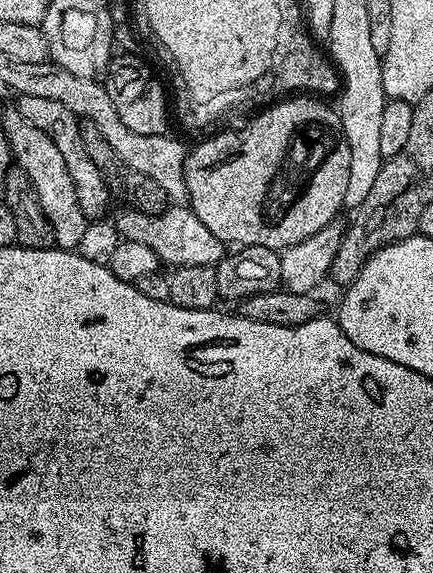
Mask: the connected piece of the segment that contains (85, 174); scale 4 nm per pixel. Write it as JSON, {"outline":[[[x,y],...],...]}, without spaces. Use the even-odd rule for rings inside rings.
{"outline":[[[24,95],[18,97],[16,101],[18,114],[32,127],[40,127],[52,143],[56,143],[56,148],[60,150],[60,155],[64,155],[64,167],[68,175],[72,175],[72,183],[76,187],[76,203],[80,203],[80,211],[84,211],[87,219],[102,219],[107,216],[106,208],[110,205],[112,190],[106,186],[106,180],[101,171],[88,159],[88,151],[84,151],[84,143],[80,139],[78,130],[79,118],[75,117],[64,103],[55,103],[53,99],[43,99],[36,95]]]}

